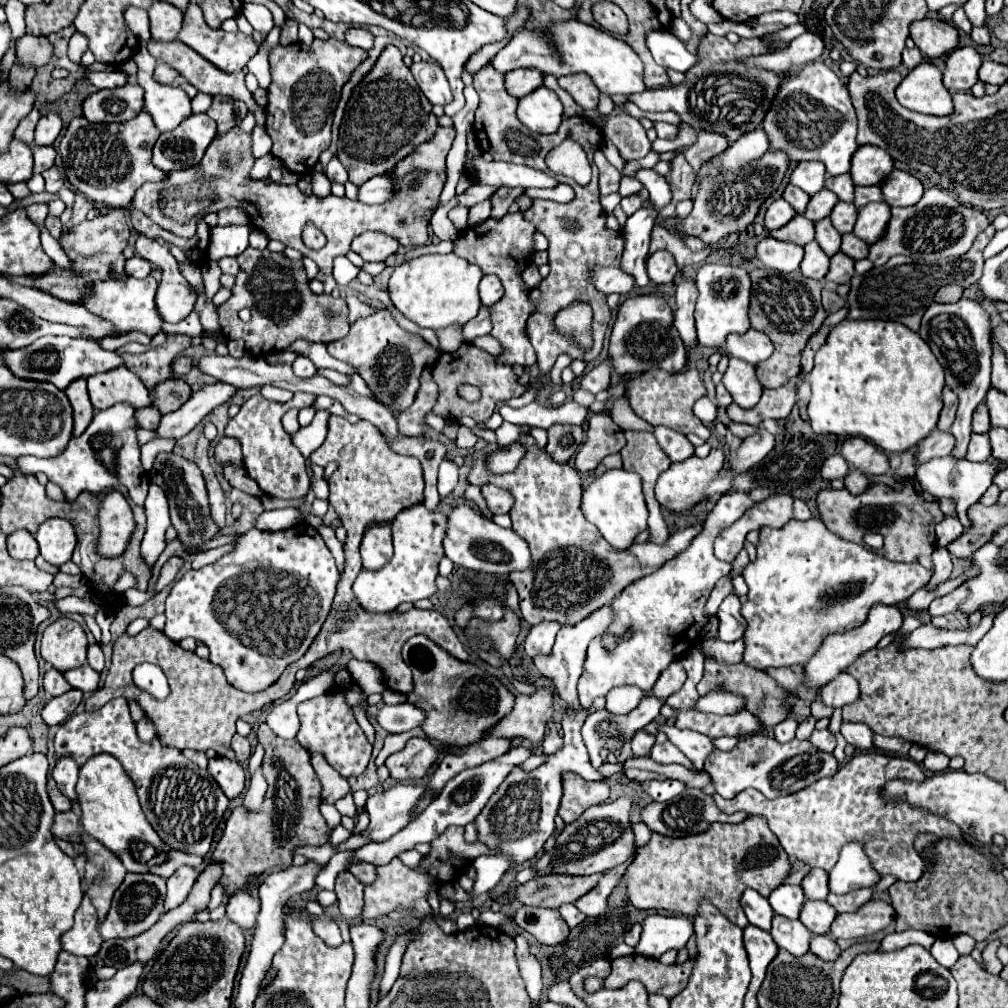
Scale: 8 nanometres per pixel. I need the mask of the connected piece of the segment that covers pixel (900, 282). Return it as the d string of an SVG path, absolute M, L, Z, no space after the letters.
M990 224L984 232L978 234L974 246L964 254L962 258L954 260L938 260L934 264L910 264L904 256L890 258L884 266L872 268L864 276L852 278L852 290L848 294L848 318L850 320L864 320L864 318L878 318L878 320L894 320L910 330L918 332L922 312L932 304L932 298L940 286L946 284L958 284L962 288L968 288L980 280L982 274L982 250L990 242L990 238L996 234L996 228Z

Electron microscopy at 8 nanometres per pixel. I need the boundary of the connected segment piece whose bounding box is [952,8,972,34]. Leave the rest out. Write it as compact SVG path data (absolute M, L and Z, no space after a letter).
M958 8L958 10L954 12L954 16L952 16L952 22L954 22L954 26L956 26L956 28L960 28L960 30L964 30L964 32L968 32L968 34L970 34L970 30L972 30L972 24L968 22L968 16L964 14L964 10L962 10L962 8Z

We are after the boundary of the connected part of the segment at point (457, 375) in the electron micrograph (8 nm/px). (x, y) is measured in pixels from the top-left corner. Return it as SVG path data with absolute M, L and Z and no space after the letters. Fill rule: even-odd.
M464 344L460 346L456 352L442 352L432 368L432 376L434 382L438 384L438 400L432 408L434 414L440 414L446 420L458 418L458 416L470 416L476 422L484 422L492 416L494 406L498 402L510 400L510 398L518 398L522 396L530 386L522 386L518 382L518 376L512 372L510 364L500 364L494 356L490 356L488 352L476 348L474 344ZM462 384L470 384L476 386L480 390L480 400L478 402L466 402L460 394L458 394L458 386Z

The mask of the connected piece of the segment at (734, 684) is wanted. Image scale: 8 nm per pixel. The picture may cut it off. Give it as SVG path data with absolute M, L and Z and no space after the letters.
M706 658L706 670L704 670L704 678L698 684L698 693L700 696L706 696L712 690L726 690L726 692L742 694L746 698L748 712L756 714L756 718L760 718L760 724L764 728L774 728L778 722L782 722L792 712L790 706L784 706L788 692L782 686L778 686L776 680L770 678L766 672L750 670L750 666L746 666L744 662L740 662L736 666L726 666L712 658Z

